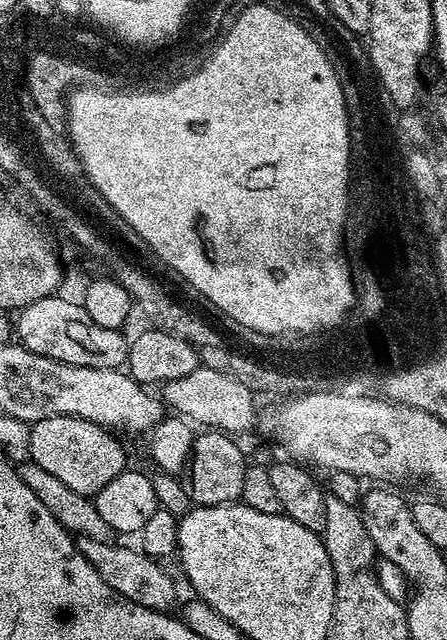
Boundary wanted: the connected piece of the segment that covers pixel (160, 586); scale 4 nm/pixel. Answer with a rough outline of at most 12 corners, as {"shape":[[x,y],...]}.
{"shape":[[76,537],[95,574],[124,600],[166,614],[176,582],[152,556]]}

